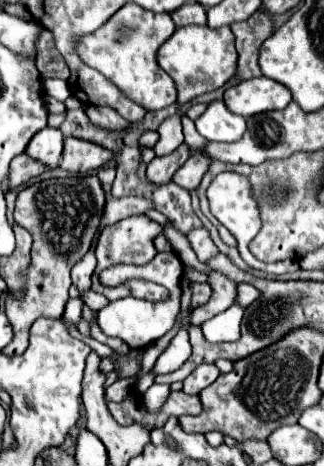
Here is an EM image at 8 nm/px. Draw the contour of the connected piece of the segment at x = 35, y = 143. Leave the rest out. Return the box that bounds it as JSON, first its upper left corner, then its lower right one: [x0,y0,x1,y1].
[26,126,62,168]

